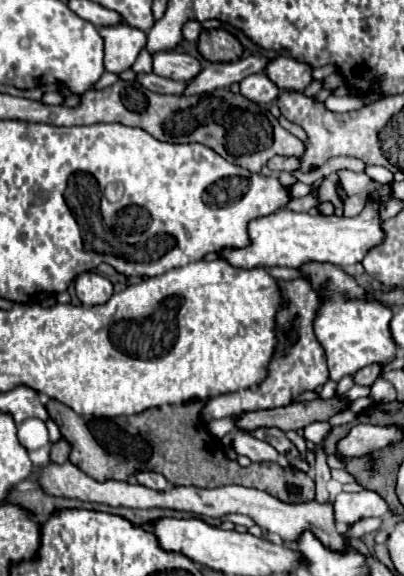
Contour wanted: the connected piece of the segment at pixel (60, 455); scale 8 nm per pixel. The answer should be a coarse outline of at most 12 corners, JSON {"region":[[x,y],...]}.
{"region":[[59,440],[51,446],[51,460],[63,464],[69,460],[69,444]]}

